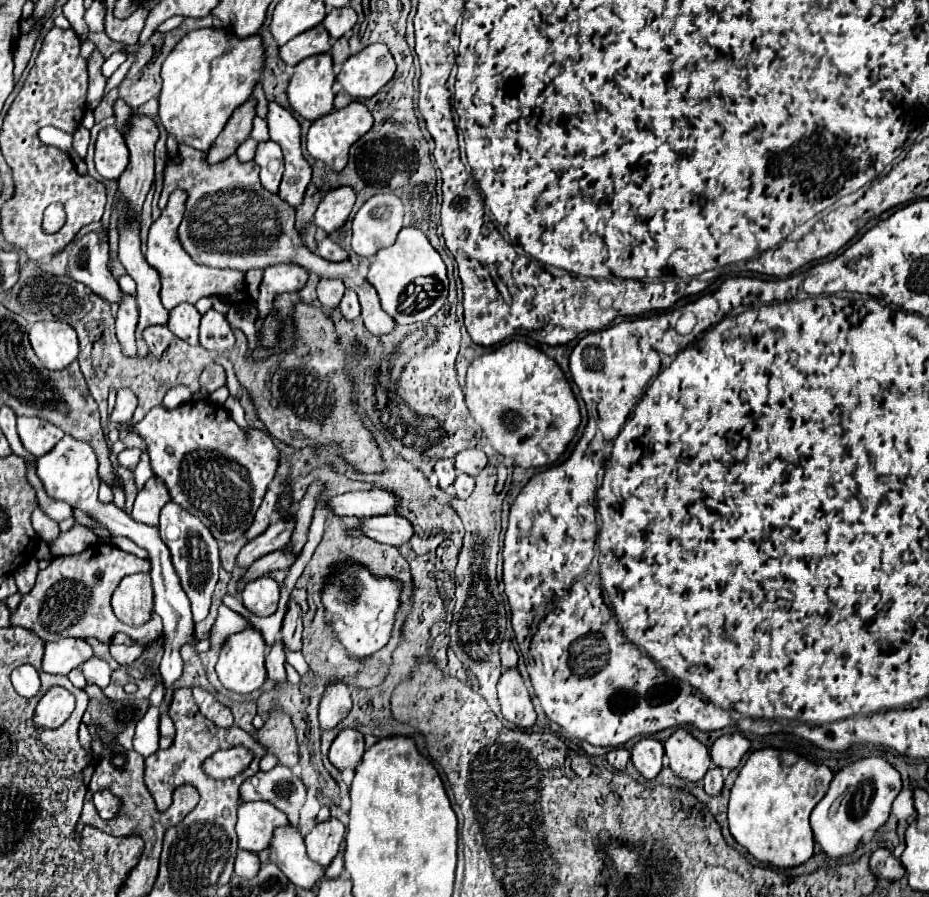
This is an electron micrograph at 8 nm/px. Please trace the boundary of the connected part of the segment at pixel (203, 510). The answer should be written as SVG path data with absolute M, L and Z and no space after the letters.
M190 400L174 410L156 406L140 424L134 426L134 430L146 440L152 470L166 482L168 492L176 504L180 504L188 512L194 512L194 516L198 516L208 526L212 536L220 542L232 542L244 536L278 468L280 454L268 432L254 428L250 428L248 434L242 432L240 426L230 418L228 410L222 404L214 404L212 400Z

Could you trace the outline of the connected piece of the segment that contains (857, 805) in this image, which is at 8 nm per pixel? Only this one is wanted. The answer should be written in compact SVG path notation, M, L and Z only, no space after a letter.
M882 756L860 758L834 774L824 798L810 816L816 844L830 858L840 858L856 850L866 832L876 832L890 816L894 798L902 788L898 770Z

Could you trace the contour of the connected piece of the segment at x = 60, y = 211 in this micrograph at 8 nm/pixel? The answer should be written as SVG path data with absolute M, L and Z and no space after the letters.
M53 203L44 212L44 220L42 220L42 228L44 232L58 232L62 228L62 224L66 221L66 212L61 203Z

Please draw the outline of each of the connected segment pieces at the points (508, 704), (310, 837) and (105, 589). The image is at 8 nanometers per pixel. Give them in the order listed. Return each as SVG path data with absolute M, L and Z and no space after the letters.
M508 668L498 680L498 700L502 714L518 728L530 728L536 722L536 710L518 668Z
M330 818L324 822L318 822L306 836L306 848L308 848L308 856L318 862L320 866L328 866L334 856L338 854L340 842L344 840L344 832L346 828L342 826L342 822L338 818Z
M96 544L82 554L54 558L46 570L40 570L32 592L22 596L18 610L12 612L12 624L34 632L44 642L60 638L98 638L100 642L110 644L116 632L126 632L136 644L146 646L150 640L156 640L162 630L160 616L152 612L152 618L144 628L130 628L114 616L110 598L124 576L148 570L150 562L126 554L112 544Z

